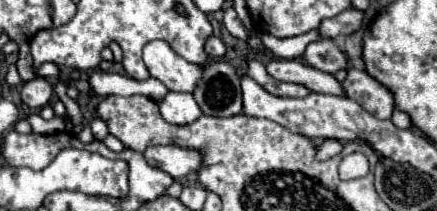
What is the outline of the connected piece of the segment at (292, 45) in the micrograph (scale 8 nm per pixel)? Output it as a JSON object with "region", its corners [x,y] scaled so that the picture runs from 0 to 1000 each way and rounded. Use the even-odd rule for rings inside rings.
{"region":[[[705,147],[696,166],[677,166],[677,175],[659,175],[659,185],[632,185],[627,166],[595,166],[600,204],[632,261],[632,270],[645,270],[645,280],[682,280],[700,213],[714,204],[714,194],[728,194],[732,166],[728,147]]]}

